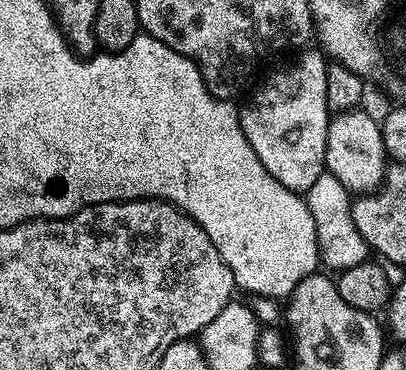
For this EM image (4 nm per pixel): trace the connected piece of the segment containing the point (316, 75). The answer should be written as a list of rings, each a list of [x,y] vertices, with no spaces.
[[[305,50],[300,53],[299,59],[301,64],[293,64],[290,68],[281,68],[274,76],[269,76],[265,80],[265,85],[246,102],[245,108],[240,109],[241,125],[243,126],[243,134],[247,138],[247,142],[251,142],[251,150],[255,150],[255,154],[259,154],[259,162],[263,162],[263,166],[267,166],[267,174],[271,174],[271,178],[278,180],[283,186],[287,186],[292,192],[304,194],[308,192],[310,186],[315,182],[315,178],[319,178],[319,174],[325,171],[325,151],[327,150],[327,130],[329,129],[329,121],[331,113],[327,106],[327,70],[329,64],[326,57],[320,51]]]

